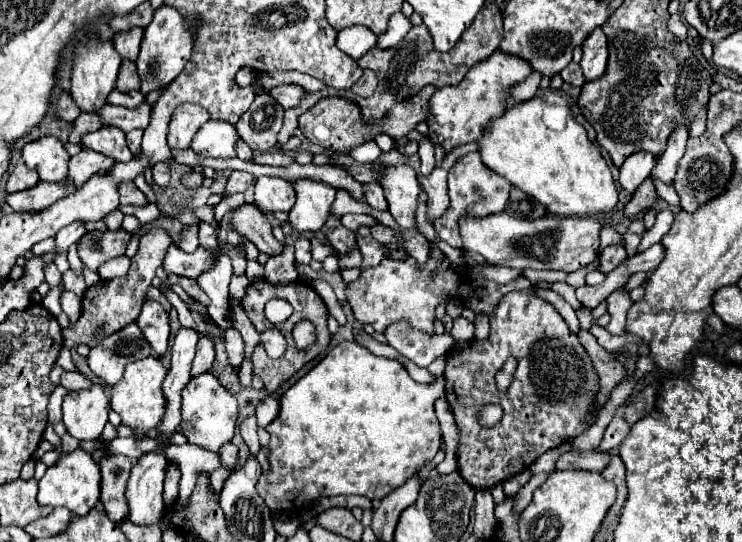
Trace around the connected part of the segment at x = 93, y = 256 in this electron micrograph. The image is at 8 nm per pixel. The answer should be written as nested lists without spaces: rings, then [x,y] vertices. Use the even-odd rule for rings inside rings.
[[[92,230],[86,232],[80,242],[78,242],[78,254],[80,260],[84,262],[84,266],[88,266],[90,270],[98,272],[98,268],[108,262],[110,258],[122,256],[126,250],[126,242],[130,240],[130,234],[126,230]]]

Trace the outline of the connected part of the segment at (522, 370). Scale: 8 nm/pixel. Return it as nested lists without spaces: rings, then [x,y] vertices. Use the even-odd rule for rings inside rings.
[[[530,290],[510,292],[500,300],[490,318],[490,336],[486,340],[470,340],[464,348],[452,348],[452,352],[448,352],[444,378],[446,400],[460,428],[458,472],[474,490],[490,490],[496,484],[510,480],[524,468],[530,468],[544,452],[576,438],[596,422],[594,400],[596,392],[600,390],[600,382],[596,370],[592,368],[590,356],[580,344],[578,336],[564,324],[564,318],[556,312],[556,308],[536,298]],[[510,356],[518,360],[514,382],[510,384],[508,392],[498,392],[494,374]],[[488,404],[498,404],[504,414],[498,424],[486,428],[480,426],[478,414]]]

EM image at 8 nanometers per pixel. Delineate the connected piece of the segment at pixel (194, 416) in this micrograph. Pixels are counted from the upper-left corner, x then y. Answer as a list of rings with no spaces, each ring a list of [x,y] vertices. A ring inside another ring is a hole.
[[[202,374],[190,380],[190,384],[182,390],[182,422],[180,428],[190,444],[198,444],[202,448],[218,452],[224,444],[232,442],[240,424],[238,402],[236,398],[218,382],[212,374]]]

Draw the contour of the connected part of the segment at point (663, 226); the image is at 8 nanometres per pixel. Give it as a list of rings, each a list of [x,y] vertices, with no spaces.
[[[662,210],[662,212],[658,212],[658,216],[656,216],[656,224],[654,224],[652,230],[646,234],[646,238],[640,242],[638,252],[650,248],[654,242],[660,242],[660,238],[670,230],[672,222],[674,222],[674,214],[672,214],[670,210]]]

